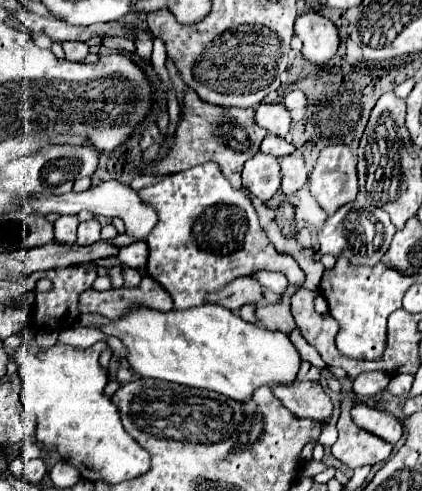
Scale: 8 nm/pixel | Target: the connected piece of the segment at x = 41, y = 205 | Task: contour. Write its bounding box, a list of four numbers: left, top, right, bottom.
[23,181,155,241]

